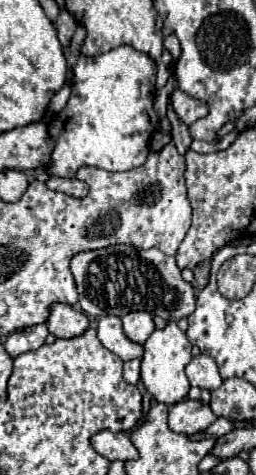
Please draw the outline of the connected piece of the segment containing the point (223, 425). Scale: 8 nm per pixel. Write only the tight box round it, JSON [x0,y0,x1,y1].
[189,418,233,440]

